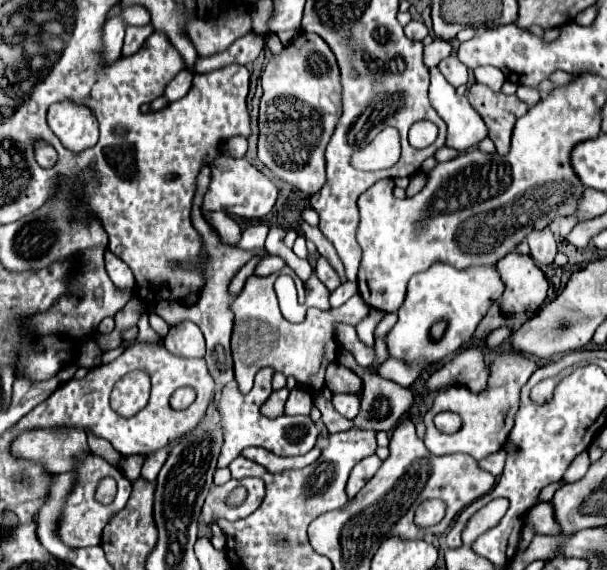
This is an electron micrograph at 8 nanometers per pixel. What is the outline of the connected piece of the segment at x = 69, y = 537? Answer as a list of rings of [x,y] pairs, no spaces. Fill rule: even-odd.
[[[87,454],[87,456],[79,462],[79,466],[75,468],[75,474],[77,474],[77,480],[75,480],[71,492],[69,492],[67,498],[65,498],[65,508],[63,508],[63,512],[61,512],[61,518],[57,520],[57,530],[55,530],[55,534],[57,534],[57,538],[59,538],[63,544],[67,544],[67,546],[71,546],[71,548],[97,546],[97,544],[101,542],[101,530],[103,530],[103,526],[107,524],[107,520],[127,504],[127,498],[129,498],[129,494],[131,494],[131,482],[129,482],[115,466],[107,464],[105,460],[99,460],[99,456],[95,456],[95,454]],[[105,476],[113,476],[113,478],[117,480],[117,496],[115,496],[115,500],[113,500],[109,506],[103,506],[103,504],[95,502],[95,498],[93,498],[95,488],[97,488],[97,482],[99,482],[101,478],[105,478]]]

